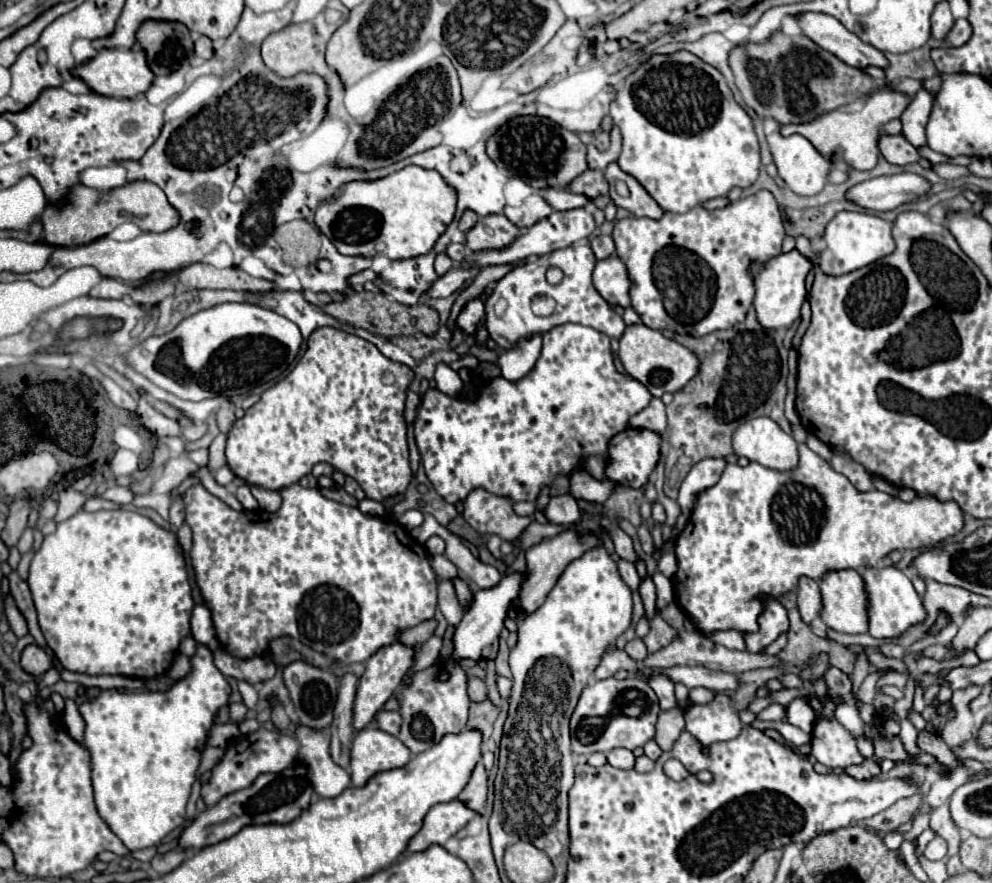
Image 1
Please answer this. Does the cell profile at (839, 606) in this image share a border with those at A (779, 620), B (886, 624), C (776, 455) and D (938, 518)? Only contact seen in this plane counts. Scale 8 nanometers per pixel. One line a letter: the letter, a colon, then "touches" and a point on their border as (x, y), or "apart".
A: apart
B: touches (868, 599)
C: apart
D: touches (838, 570)

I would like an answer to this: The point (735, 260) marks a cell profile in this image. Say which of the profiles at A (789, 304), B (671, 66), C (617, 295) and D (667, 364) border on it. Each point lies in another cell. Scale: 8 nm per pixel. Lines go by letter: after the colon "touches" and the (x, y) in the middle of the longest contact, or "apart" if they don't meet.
A: touches (753, 277)
B: touches (684, 212)
C: touches (629, 276)
D: touches (651, 327)

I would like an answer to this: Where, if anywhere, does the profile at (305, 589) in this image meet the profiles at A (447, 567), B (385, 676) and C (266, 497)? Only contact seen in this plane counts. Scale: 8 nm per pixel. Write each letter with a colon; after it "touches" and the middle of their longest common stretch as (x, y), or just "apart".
A: touches (433, 568)
B: touches (380, 648)
C: touches (277, 509)

